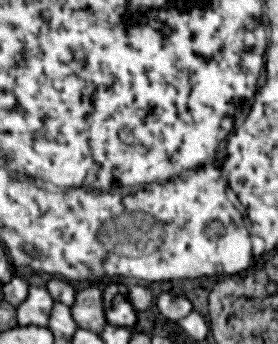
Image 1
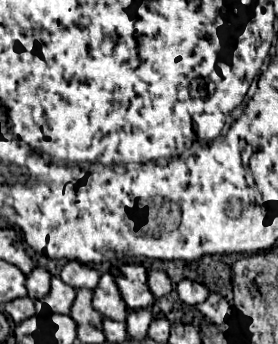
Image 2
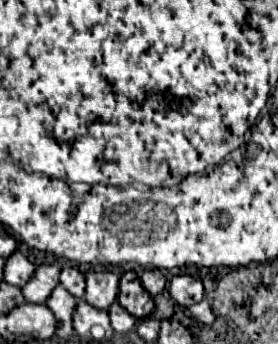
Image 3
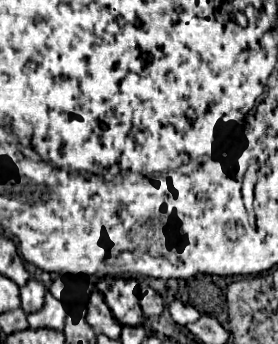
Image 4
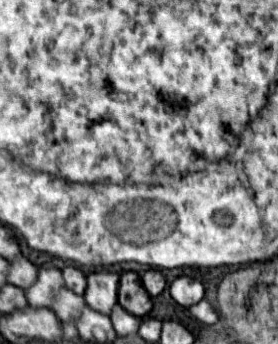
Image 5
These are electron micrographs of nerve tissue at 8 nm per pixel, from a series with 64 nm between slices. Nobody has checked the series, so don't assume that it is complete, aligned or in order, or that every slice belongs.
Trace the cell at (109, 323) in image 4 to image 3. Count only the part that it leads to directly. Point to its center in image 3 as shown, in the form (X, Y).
(102, 289)

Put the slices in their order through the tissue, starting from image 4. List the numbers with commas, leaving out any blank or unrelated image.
4, 2, 1, 5, 3

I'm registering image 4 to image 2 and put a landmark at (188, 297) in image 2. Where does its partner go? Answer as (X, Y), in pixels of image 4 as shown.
(179, 317)

